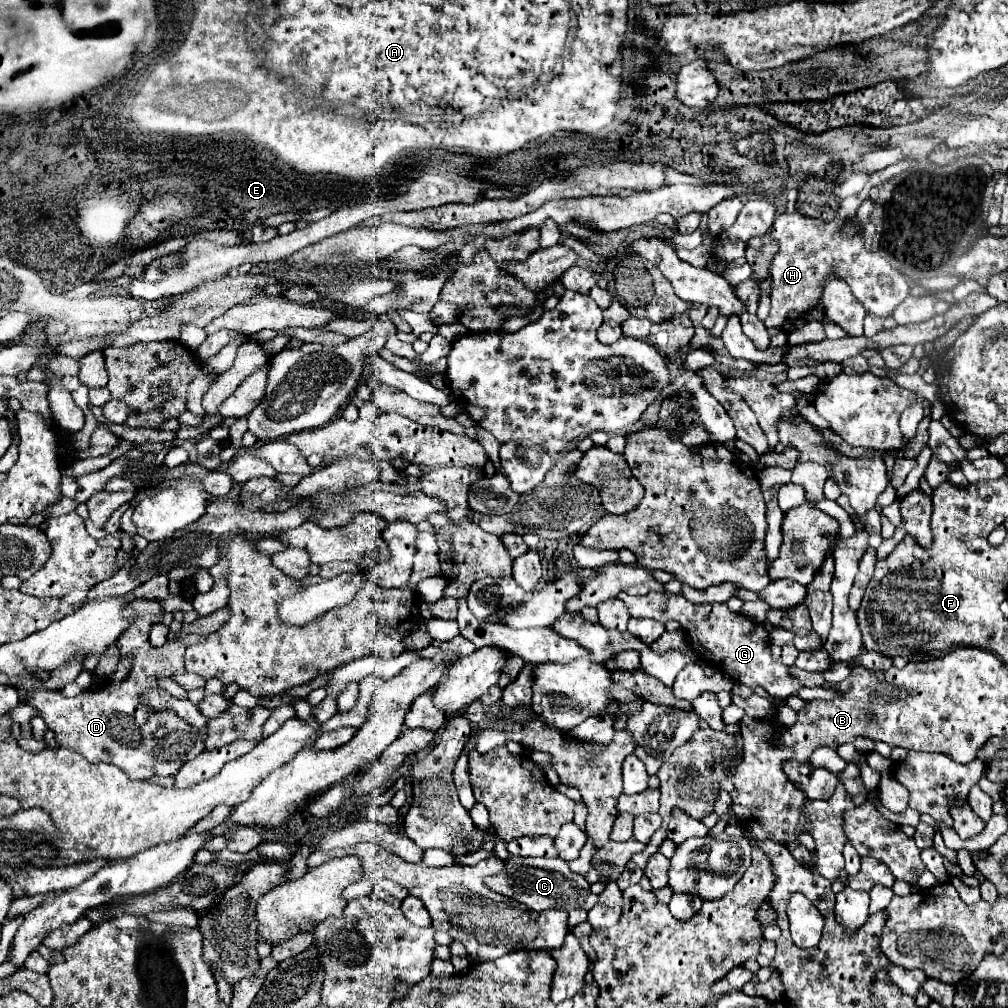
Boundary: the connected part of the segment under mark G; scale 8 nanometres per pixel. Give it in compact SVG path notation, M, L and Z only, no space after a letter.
M648 592L644 596L630 596L620 594L624 600L630 616L634 618L652 618L658 622L676 620L690 636L694 652L706 660L708 664L716 666L716 670L728 674L740 684L746 684L750 688L762 686L768 690L770 696L788 698L790 694L798 694L802 684L790 676L788 666L784 666L780 660L770 658L770 644L768 644L768 632L764 624L754 622L746 618L744 614L732 612L726 604L692 604L682 594L668 594L668 592Z

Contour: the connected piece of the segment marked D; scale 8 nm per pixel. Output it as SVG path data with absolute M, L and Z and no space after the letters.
M134 600L136 620L118 638L120 654L132 654L130 676L122 684L102 684L88 688L74 698L66 698L60 690L44 688L42 680L22 678L16 686L20 702L38 710L46 720L48 730L54 732L58 746L70 748L84 754L90 762L106 762L118 766L130 778L148 780L152 776L174 776L188 760L204 752L202 734L168 710L152 710L140 702L140 692L144 688L157 686L160 677L171 678L172 672L184 670L184 650L180 640L166 642L154 648L148 642L148 634L154 622L160 620L160 602L156 600Z

